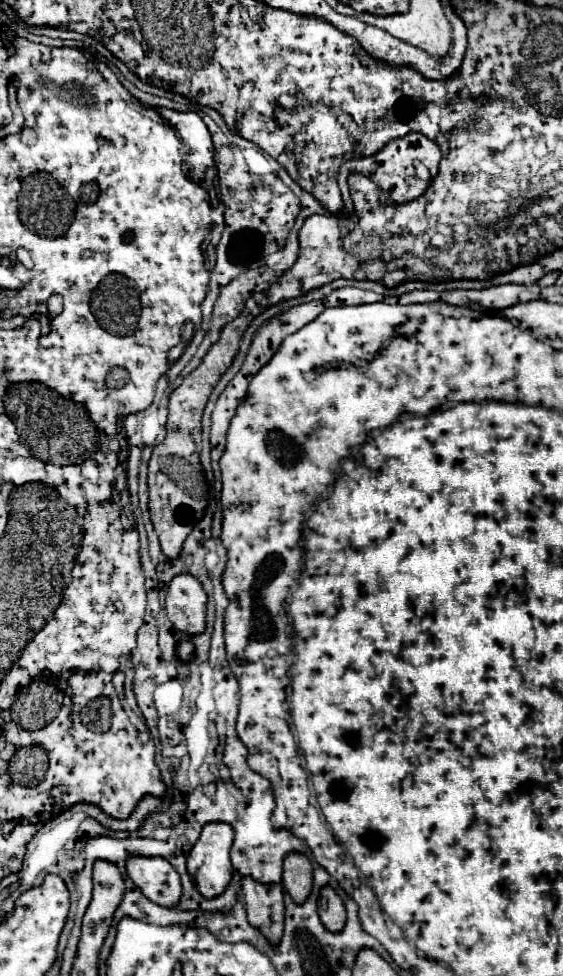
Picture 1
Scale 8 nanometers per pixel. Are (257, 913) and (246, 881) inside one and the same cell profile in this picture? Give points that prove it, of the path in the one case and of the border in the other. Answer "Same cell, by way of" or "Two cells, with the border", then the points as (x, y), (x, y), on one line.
Same cell, by way of (253, 897)

